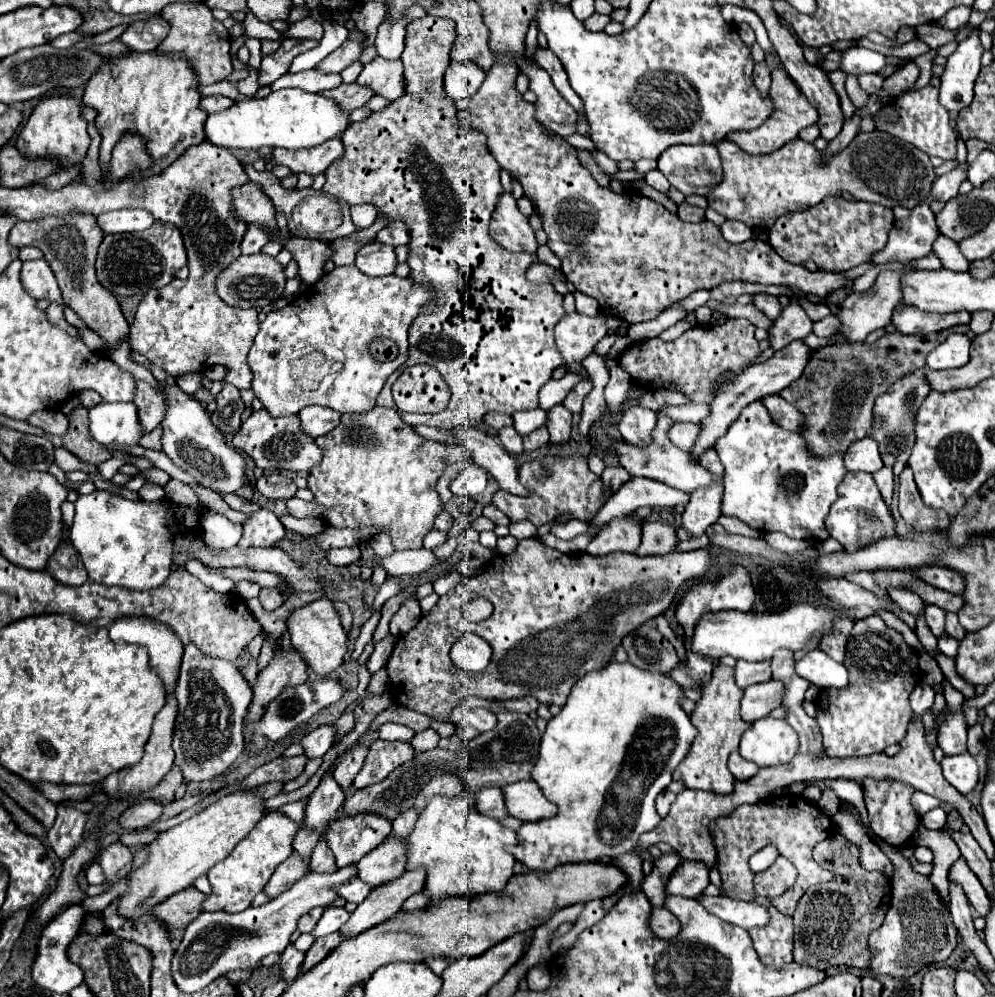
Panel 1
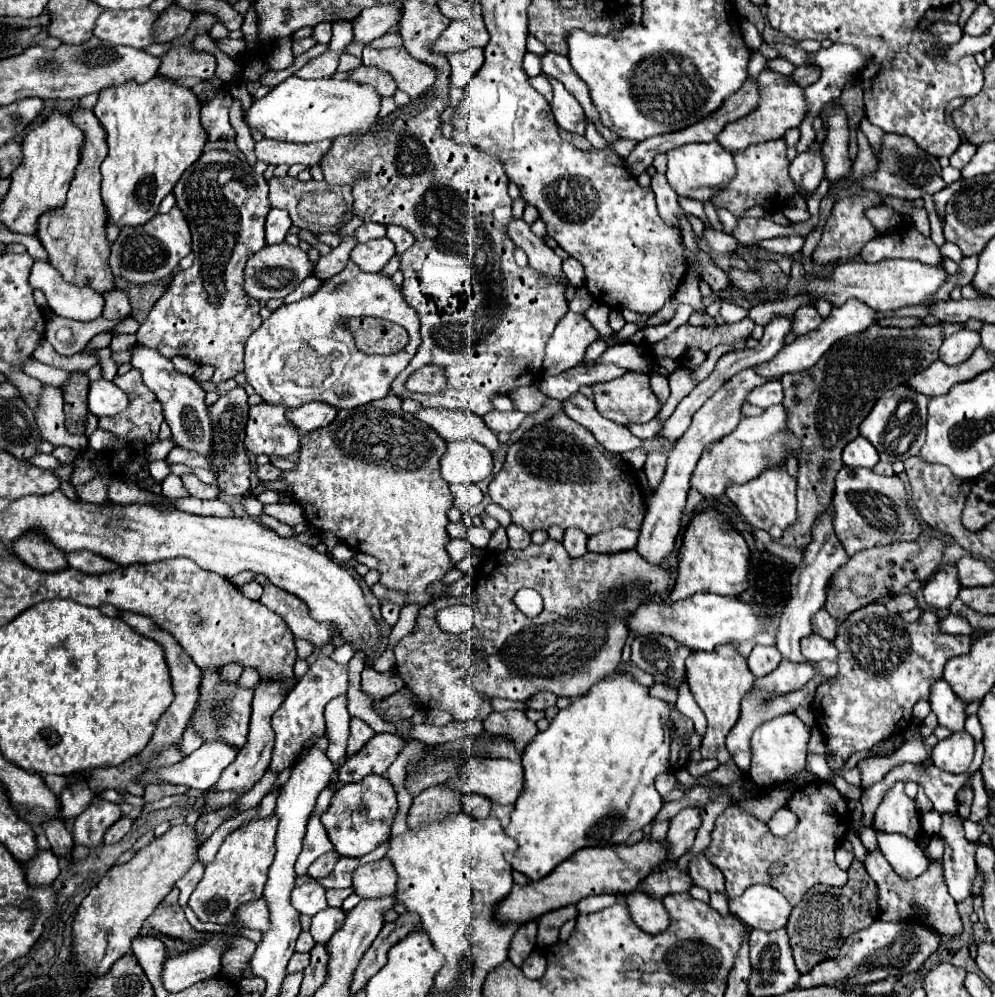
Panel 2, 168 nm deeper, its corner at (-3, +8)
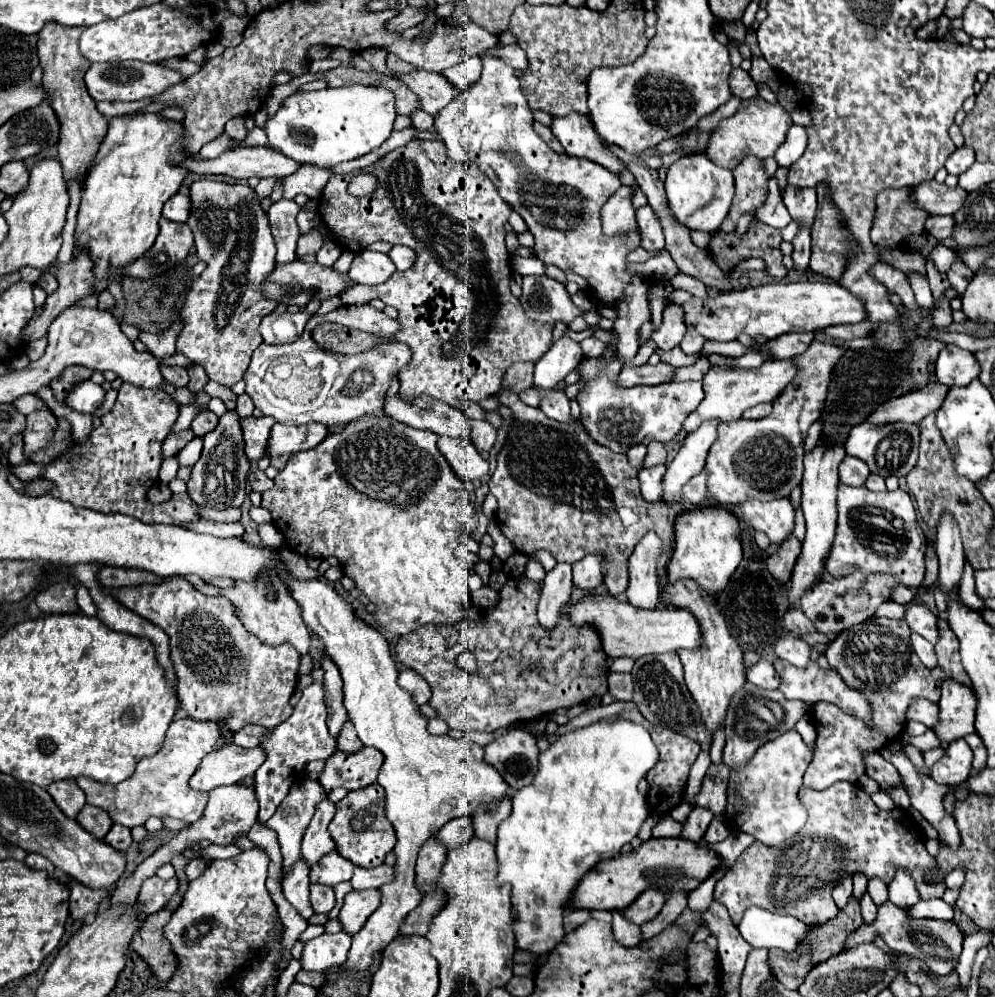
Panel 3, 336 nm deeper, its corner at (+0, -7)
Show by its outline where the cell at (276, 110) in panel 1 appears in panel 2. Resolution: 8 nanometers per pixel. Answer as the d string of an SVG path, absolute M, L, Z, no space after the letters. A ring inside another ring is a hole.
M290 76L272 88L264 98L252 100L252 104L242 114L242 120L248 128L258 128L264 138L308 144L326 138L334 140L352 132L366 132L378 120L378 110L380 96L374 88L350 80L302 80L298 76Z

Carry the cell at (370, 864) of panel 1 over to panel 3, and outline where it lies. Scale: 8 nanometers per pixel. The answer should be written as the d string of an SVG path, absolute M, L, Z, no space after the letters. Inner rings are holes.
M377 889L347 893L345 903L337 915L341 931L347 935L359 933L369 915L379 907L379 903L381 903L381 893Z

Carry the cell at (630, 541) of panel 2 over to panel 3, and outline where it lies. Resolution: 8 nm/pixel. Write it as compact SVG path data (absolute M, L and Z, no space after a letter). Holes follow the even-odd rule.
M587 555L573 563L573 587L579 591L595 591L601 585L601 559L599 555Z

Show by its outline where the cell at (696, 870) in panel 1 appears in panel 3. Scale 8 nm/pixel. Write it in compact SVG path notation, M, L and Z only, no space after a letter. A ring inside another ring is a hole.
M649 889L643 895L639 895L629 907L625 907L621 913L631 923L641 925L641 923L647 923L649 919L653 919L661 911L663 905L665 905L665 895L661 891Z

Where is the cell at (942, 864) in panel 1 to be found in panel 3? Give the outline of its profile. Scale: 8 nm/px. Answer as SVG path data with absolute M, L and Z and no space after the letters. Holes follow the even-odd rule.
M885 903L879 907L877 919L871 925L861 925L857 931L853 931L843 949L853 949L859 943L869 943L873 941L877 935L883 937L883 941L895 949L899 955L911 955L911 957L919 957L921 961L925 961L925 965L935 973L935 975L949 975L955 971L959 955L961 955L961 945L963 945L963 933L959 931L959 927L951 921L935 921L935 919L919 919L913 921L905 915L905 909L893 905L893 903Z

